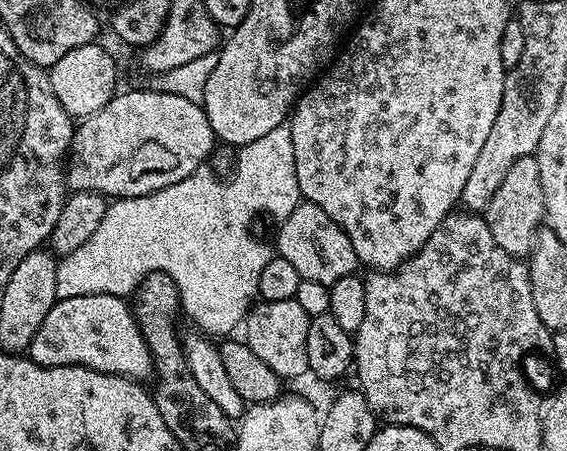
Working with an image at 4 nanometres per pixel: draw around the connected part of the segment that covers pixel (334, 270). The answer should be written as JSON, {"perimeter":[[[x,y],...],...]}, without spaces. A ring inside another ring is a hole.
{"perimeter":[[[300,200],[297,207],[287,217],[282,218],[279,229],[278,256],[289,259],[290,265],[297,270],[300,279],[312,280],[330,287],[337,279],[352,276],[360,268],[357,255],[353,251],[353,243],[321,207],[311,201]]]}

